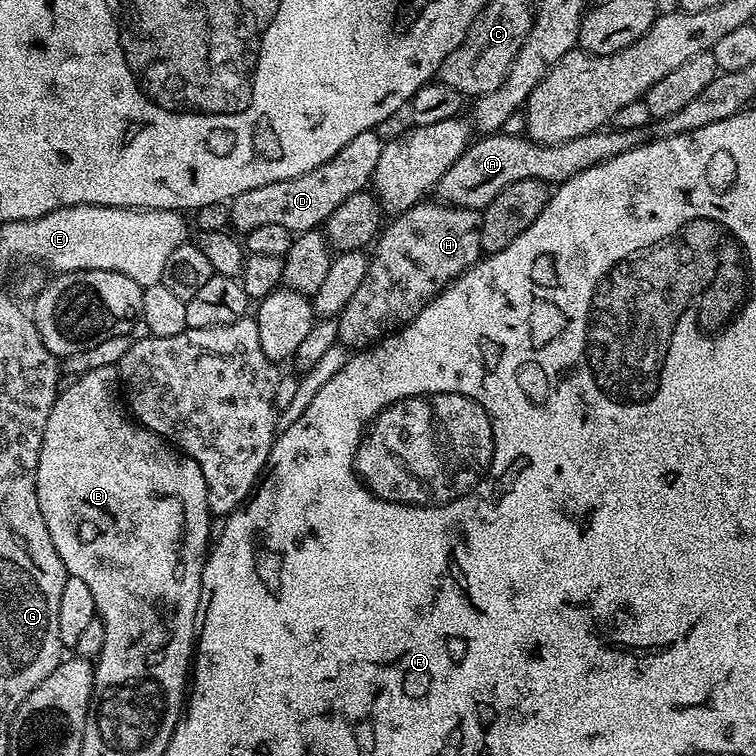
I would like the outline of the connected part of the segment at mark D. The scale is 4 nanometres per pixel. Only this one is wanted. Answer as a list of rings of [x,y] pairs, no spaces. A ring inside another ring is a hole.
[[[374,130],[357,134],[342,146],[342,150],[338,150],[338,154],[334,154],[334,158],[322,162],[322,166],[306,174],[298,174],[298,178],[254,186],[254,190],[238,194],[230,204],[231,227],[240,234],[254,230],[254,226],[267,225],[286,226],[286,230],[293,234],[319,229],[330,214],[350,198],[350,194],[358,194],[371,185],[374,166],[378,166],[384,145]]]

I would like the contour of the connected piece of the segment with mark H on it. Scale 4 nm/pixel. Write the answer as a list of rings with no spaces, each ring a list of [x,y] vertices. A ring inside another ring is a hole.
[[[428,203],[415,204],[379,233],[366,278],[362,278],[362,286],[354,290],[338,317],[339,343],[345,348],[363,350],[405,328],[439,292],[481,259],[481,213],[475,208]]]

